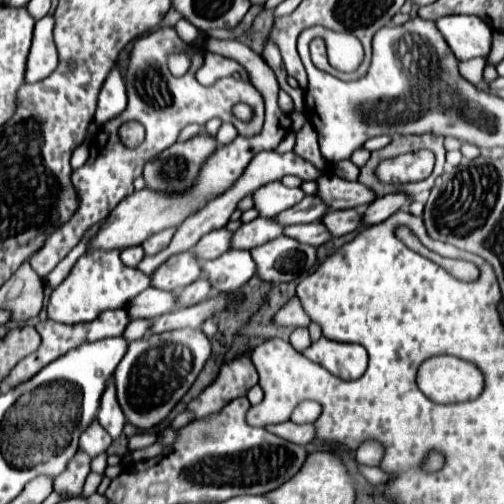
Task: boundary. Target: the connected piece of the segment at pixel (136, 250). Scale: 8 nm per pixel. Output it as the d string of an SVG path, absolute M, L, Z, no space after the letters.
M137 245L137 247L127 247L121 251L121 261L127 265L127 267L137 267L139 261L145 257L143 249Z

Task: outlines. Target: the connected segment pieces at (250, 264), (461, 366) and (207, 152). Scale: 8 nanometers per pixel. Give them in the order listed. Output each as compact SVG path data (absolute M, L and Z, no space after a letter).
M235 249L215 261L205 261L203 273L209 277L215 293L235 293L257 273L257 265L249 251Z
M442 355L431 357L421 364L417 385L435 403L455 403L481 395L485 381L483 373L475 365Z
M201 133L185 143L175 143L169 149L165 149L163 153L159 153L155 159L151 159L145 169L143 169L143 179L145 179L145 187L157 193L169 193L169 195L179 195L185 193L189 189L193 189L199 171L203 167L203 163L215 153L217 149L217 141L213 137L209 137L207 133Z

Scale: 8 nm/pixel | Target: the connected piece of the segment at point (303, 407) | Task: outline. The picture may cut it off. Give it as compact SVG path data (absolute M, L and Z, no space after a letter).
M301 401L291 413L291 421L293 423L313 423L319 419L319 413L321 413L321 405L317 401Z

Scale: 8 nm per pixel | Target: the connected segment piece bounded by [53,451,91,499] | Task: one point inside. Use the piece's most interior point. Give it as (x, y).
(70, 484)

